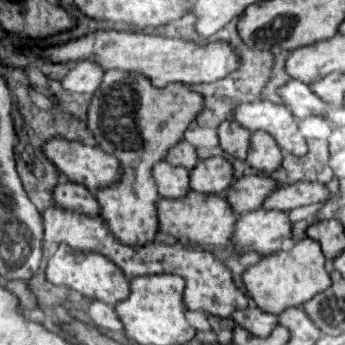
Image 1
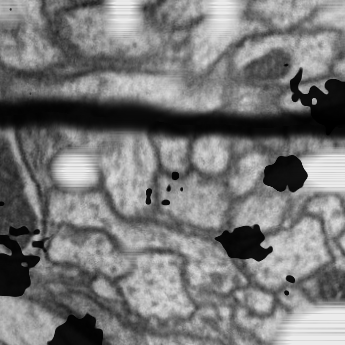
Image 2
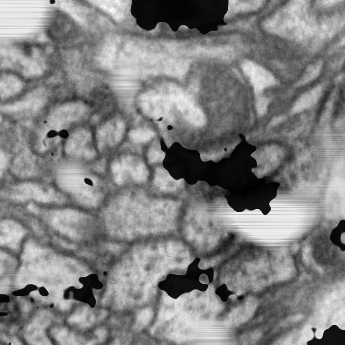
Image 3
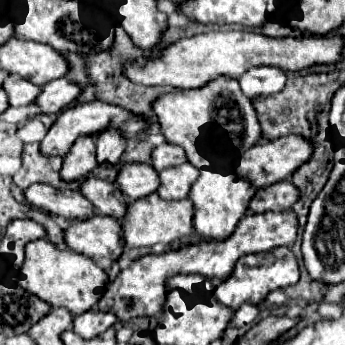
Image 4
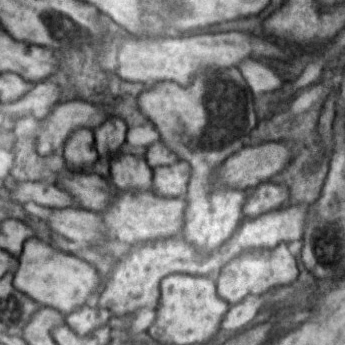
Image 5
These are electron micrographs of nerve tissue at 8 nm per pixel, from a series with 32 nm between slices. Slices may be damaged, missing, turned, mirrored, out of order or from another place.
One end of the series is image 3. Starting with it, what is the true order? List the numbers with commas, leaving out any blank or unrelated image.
3, 5, 1, 2, 4

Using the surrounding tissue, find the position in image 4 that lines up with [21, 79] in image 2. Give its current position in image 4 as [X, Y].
[320, 41]

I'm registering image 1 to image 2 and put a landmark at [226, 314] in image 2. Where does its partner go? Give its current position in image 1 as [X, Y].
[224, 338]

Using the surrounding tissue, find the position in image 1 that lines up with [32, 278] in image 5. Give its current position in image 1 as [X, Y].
[312, 278]

